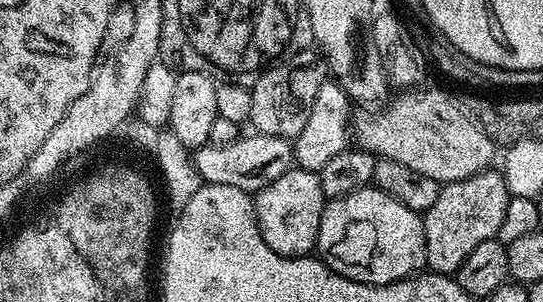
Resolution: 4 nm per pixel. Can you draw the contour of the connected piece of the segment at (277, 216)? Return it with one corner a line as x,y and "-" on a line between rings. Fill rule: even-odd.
298,166
292,167
291,171
281,174
277,182
254,193
253,199
261,238
265,238
269,250
273,250
279,256
292,258
309,256
316,251
321,214
325,207
325,197
316,173
306,172

